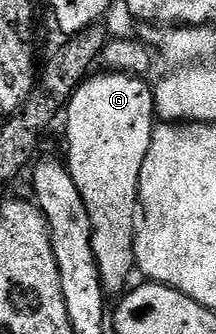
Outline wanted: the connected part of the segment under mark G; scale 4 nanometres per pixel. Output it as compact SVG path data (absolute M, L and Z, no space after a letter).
M103 73L86 77L68 101L66 161L70 176L74 176L74 184L78 184L78 192L82 192L82 200L90 212L92 247L100 279L109 295L119 295L129 285L128 277L138 266L134 243L138 238L140 173L146 152L152 147L152 128L158 119L153 87L147 86L143 77Z

